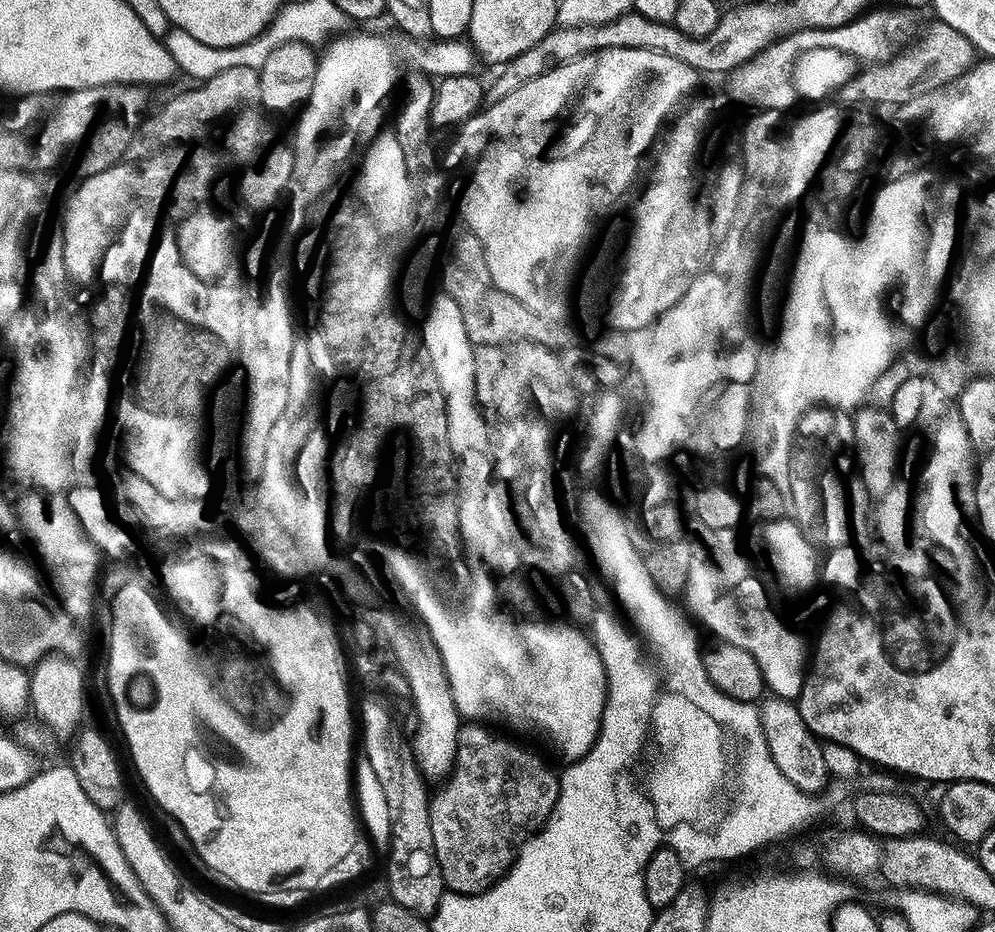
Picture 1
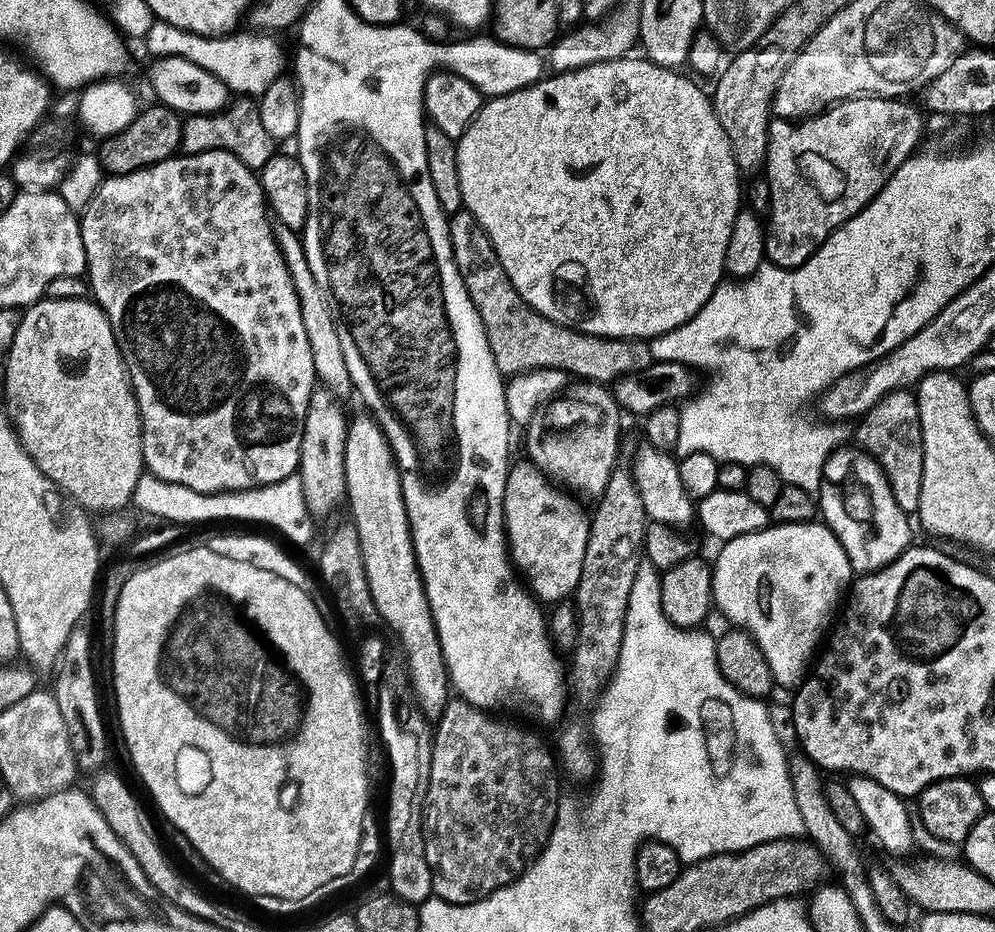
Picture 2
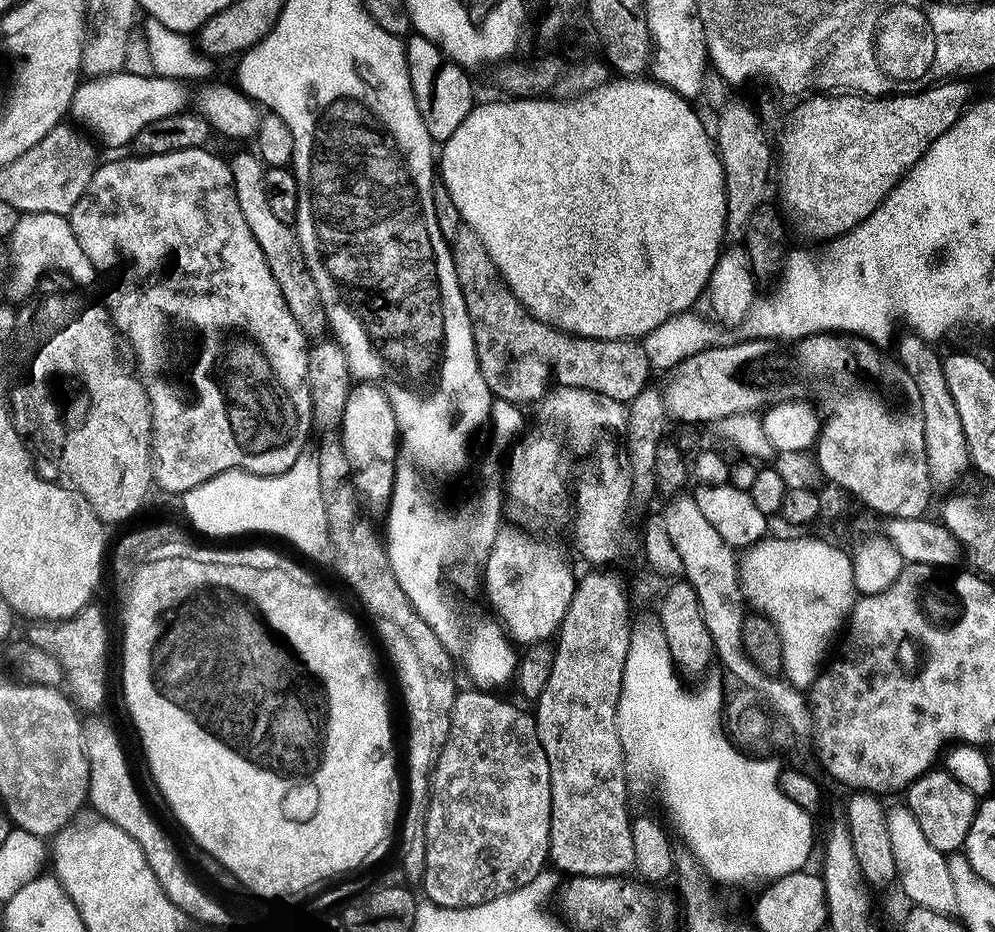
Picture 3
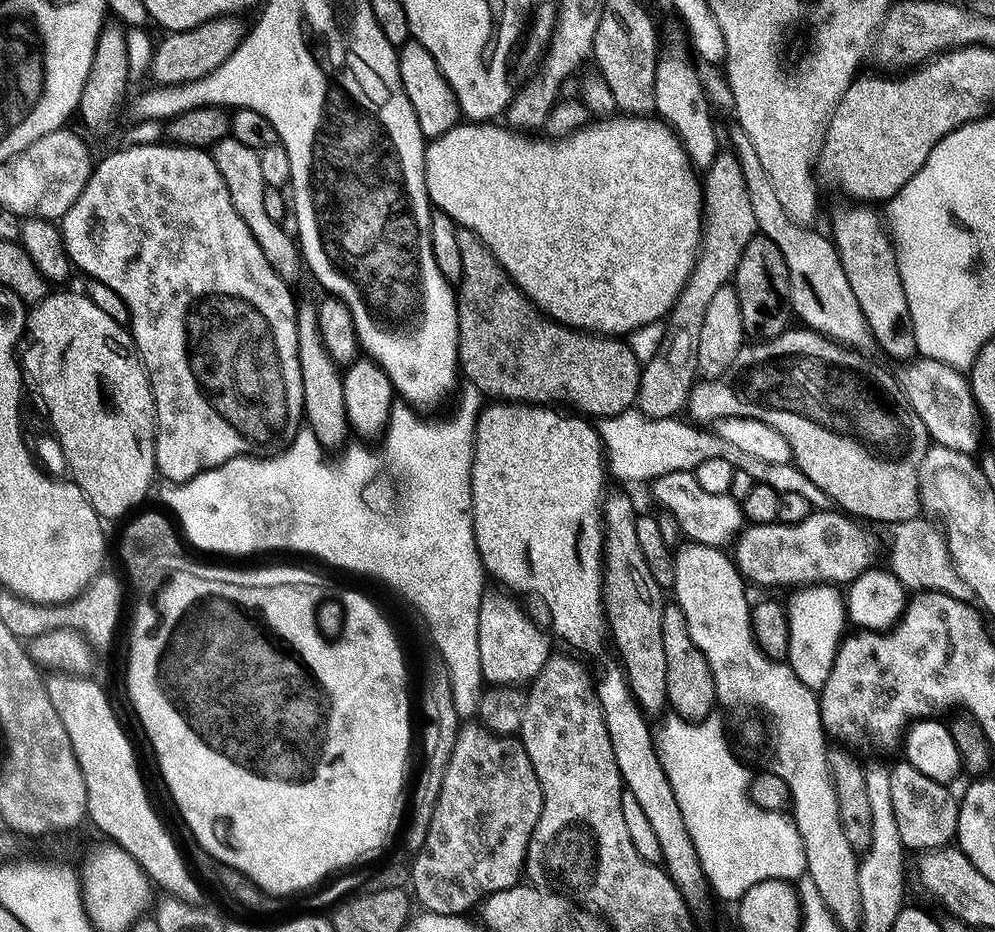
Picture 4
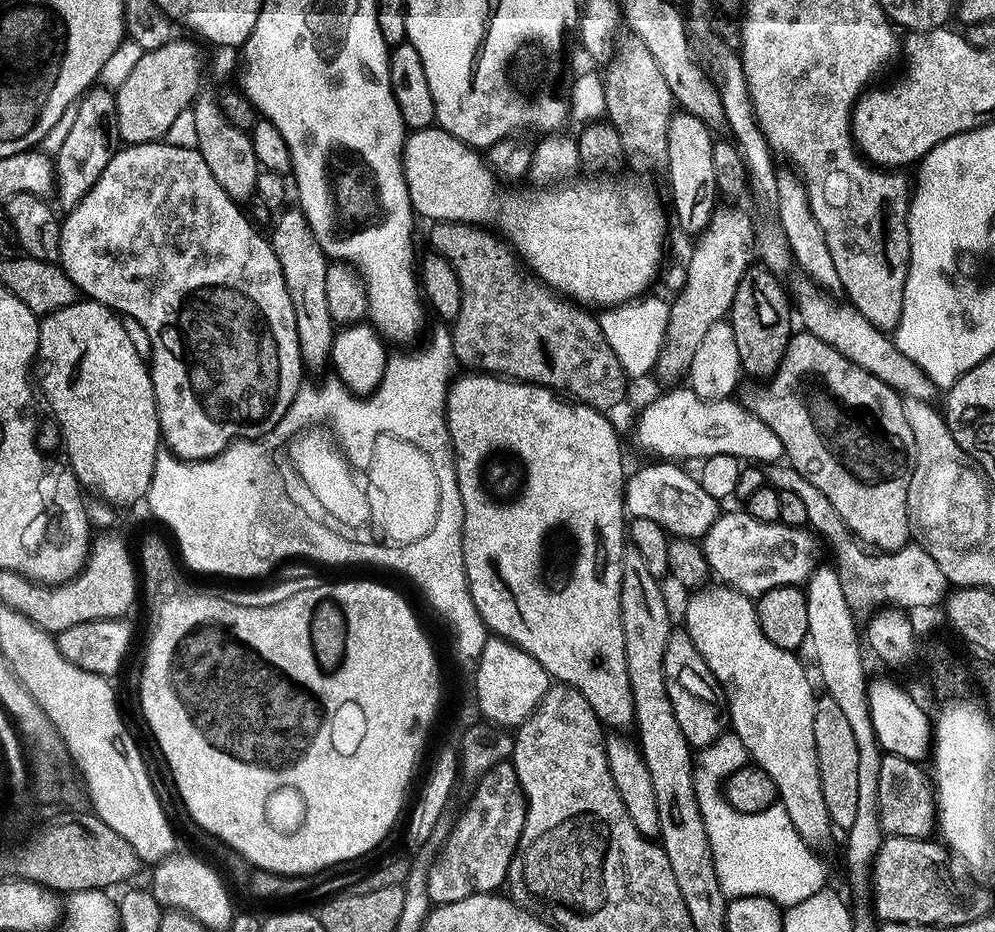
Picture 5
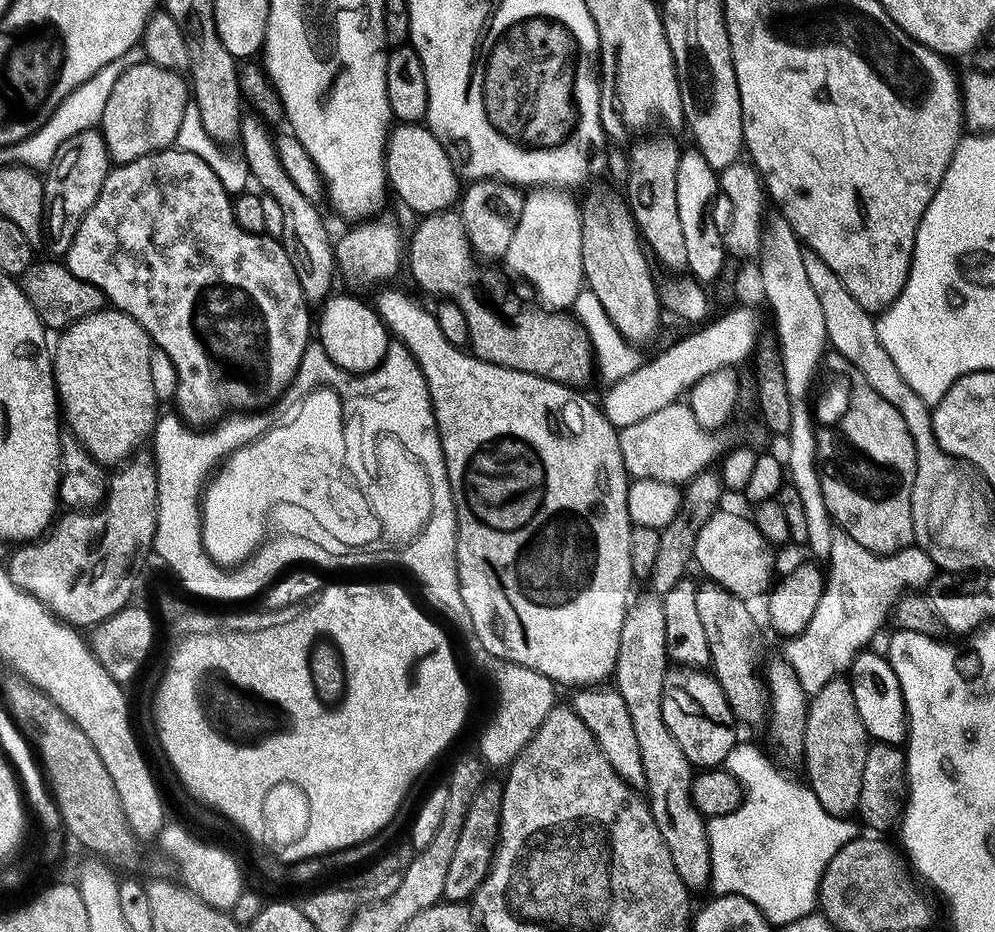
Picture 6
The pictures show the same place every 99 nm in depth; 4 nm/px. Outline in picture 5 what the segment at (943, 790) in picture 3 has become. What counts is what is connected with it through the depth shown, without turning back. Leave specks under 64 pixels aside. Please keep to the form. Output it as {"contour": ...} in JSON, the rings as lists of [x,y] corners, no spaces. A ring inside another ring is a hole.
{"contour":[[[887,754],[880,757],[878,770],[878,818],[882,830],[889,837],[902,836],[905,841],[910,839],[928,840],[938,828],[936,811],[936,789],[929,773],[924,772],[915,760],[898,758]]]}

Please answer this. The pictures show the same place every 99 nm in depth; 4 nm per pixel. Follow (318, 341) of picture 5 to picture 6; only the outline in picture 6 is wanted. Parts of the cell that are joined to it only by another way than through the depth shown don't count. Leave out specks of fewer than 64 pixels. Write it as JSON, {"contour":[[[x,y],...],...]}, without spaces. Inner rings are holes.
{"contour":[[[245,115],[240,122],[240,154],[247,162],[251,179],[258,182],[265,195],[278,202],[283,221],[279,241],[284,245],[286,258],[290,258],[290,266],[294,266],[294,274],[298,274],[304,299],[309,302],[322,302],[333,291],[332,279],[338,276],[334,244],[330,236],[328,240],[328,228],[316,209],[317,205],[298,190],[286,170],[282,169],[273,135],[268,131],[269,127],[258,116]]]}

